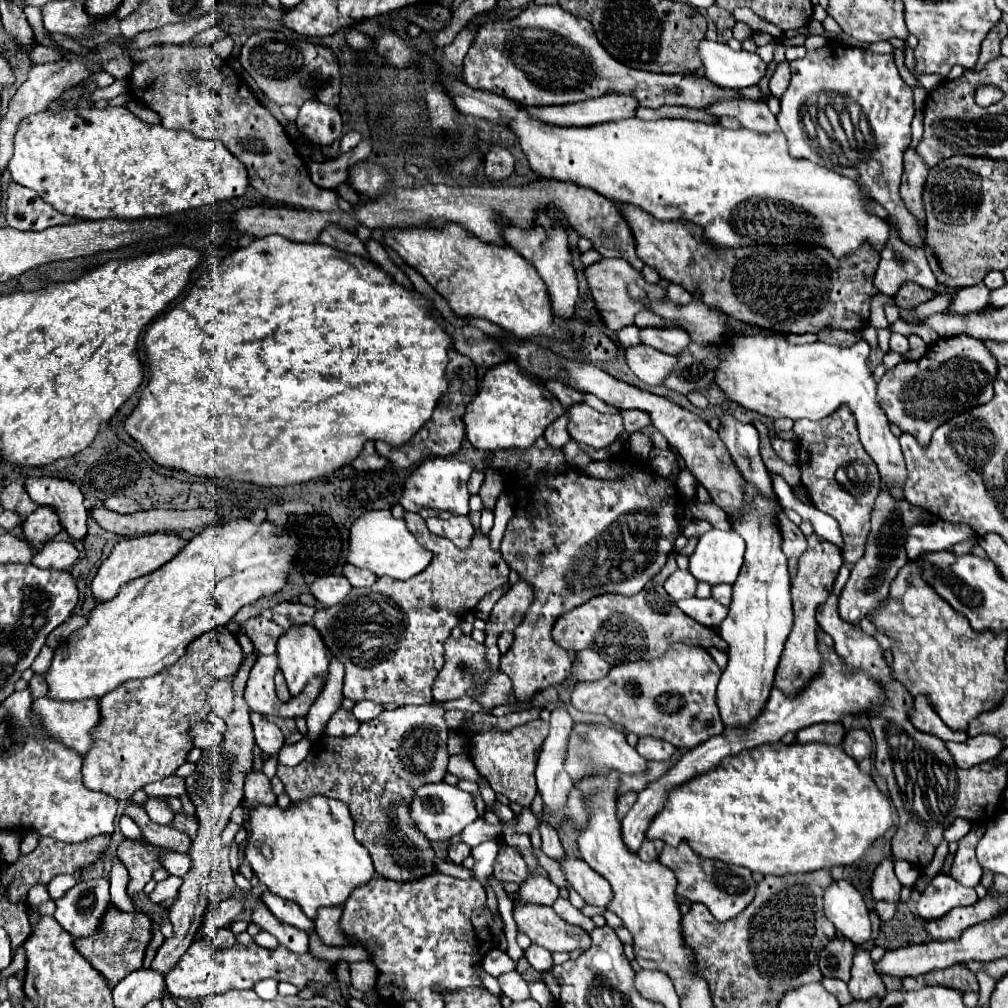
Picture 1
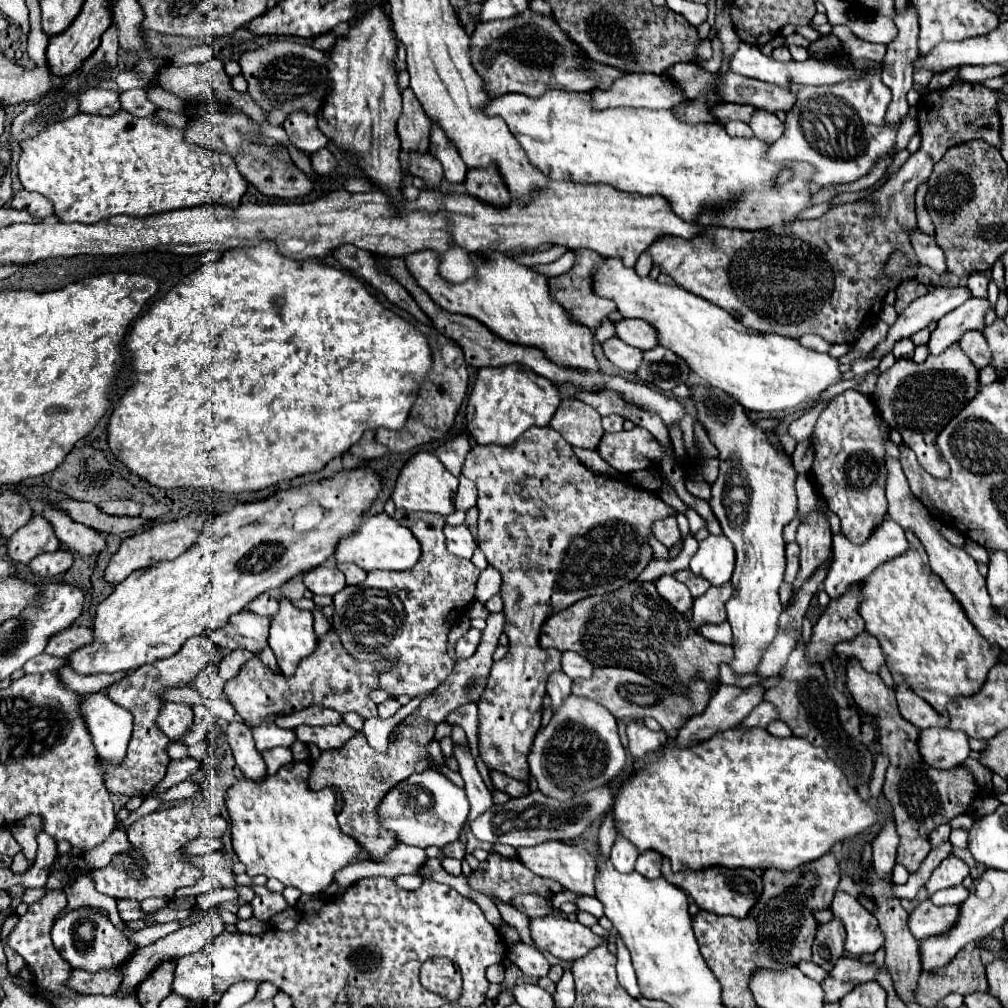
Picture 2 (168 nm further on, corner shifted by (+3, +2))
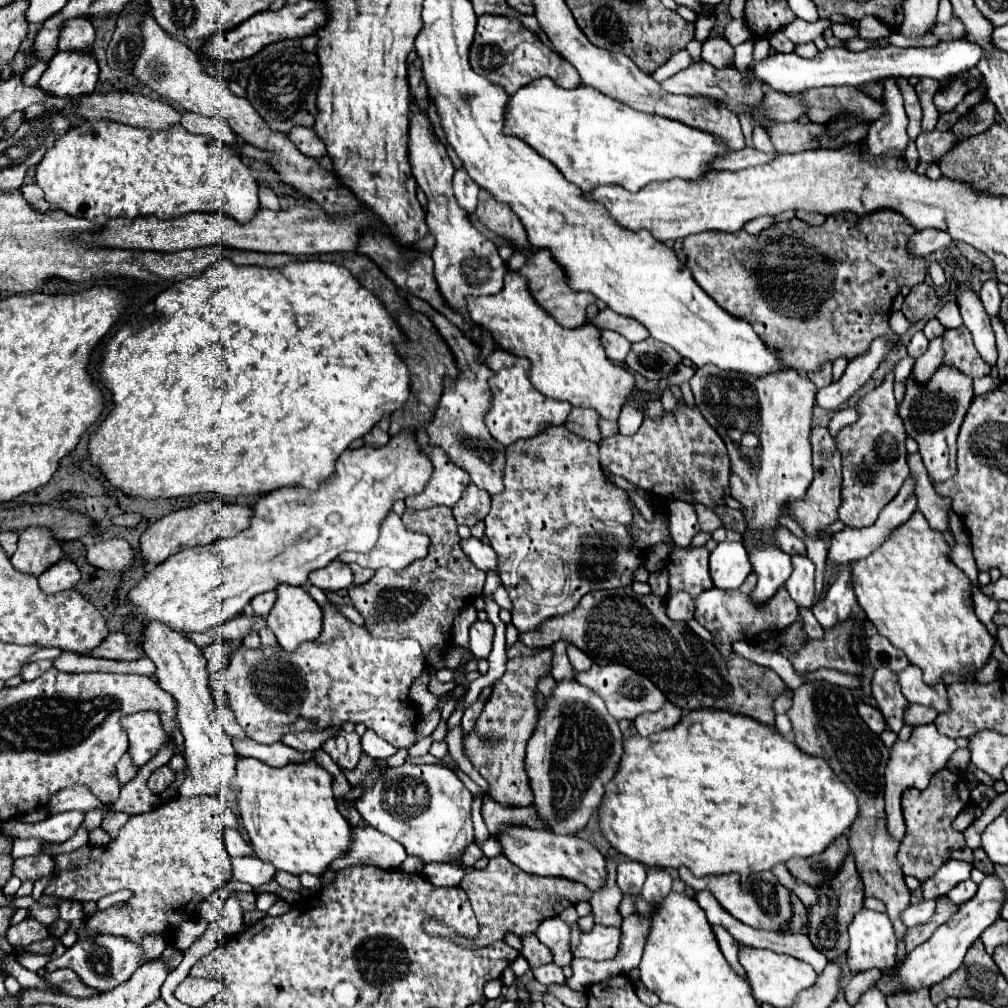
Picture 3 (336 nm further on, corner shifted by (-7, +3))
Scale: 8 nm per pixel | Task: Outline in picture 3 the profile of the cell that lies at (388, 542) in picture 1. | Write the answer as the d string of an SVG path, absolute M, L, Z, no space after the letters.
M391 511L381 523L381 535L377 545L367 555L343 553L339 555L339 559L343 563L359 563L361 567L369 567L369 569L389 567L401 571L413 561L423 559L427 555L427 547L429 547L429 539L421 533L407 531L401 523L401 517Z

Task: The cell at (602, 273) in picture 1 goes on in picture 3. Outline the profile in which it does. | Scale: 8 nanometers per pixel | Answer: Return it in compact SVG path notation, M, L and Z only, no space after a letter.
M541 249L533 255L527 257L527 263L517 271L521 273L525 279L527 279L527 289L529 293L535 297L535 303L547 311L561 327L581 327L585 325L585 319L587 319L587 313L585 313L585 307L595 303L597 299L591 295L591 293L583 293L583 291L573 291L567 281L565 281L565 273L563 269L551 259L549 251Z

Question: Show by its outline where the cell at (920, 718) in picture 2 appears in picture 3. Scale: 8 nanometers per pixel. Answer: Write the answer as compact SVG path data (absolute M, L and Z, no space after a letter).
M907 667L905 671L901 671L899 673L899 685L901 685L901 691L909 703L935 707L939 713L947 711L947 707L949 707L945 683L927 685L921 679L919 667Z

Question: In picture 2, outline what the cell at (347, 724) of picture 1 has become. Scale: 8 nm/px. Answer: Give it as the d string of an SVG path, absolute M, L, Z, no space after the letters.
M345 722L327 724L327 726L311 726L311 728L305 724L305 726L299 726L295 732L301 742L313 742L321 750L341 748L355 734L355 730L349 728Z

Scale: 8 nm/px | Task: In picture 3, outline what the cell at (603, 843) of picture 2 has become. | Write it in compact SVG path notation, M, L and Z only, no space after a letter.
M607 861L609 867L609 881L607 885L593 893L591 897L591 907L593 907L593 917L597 925L613 925L613 927L621 927L621 915L619 915L619 903L623 899L623 893L619 891L617 883L615 883L615 861Z

